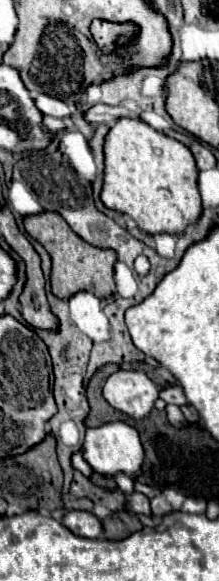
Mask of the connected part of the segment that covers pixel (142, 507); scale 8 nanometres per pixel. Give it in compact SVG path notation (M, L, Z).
M131 493L131 495L125 495L125 497L127 497L127 507L129 507L133 513L151 515L149 499L147 499L143 493Z

